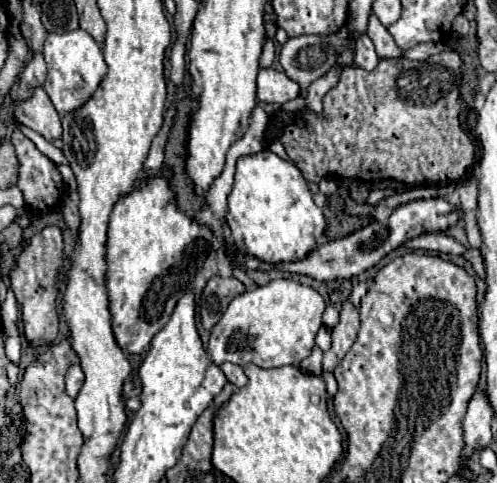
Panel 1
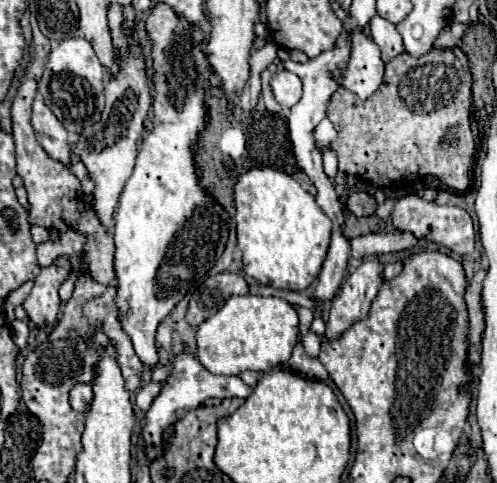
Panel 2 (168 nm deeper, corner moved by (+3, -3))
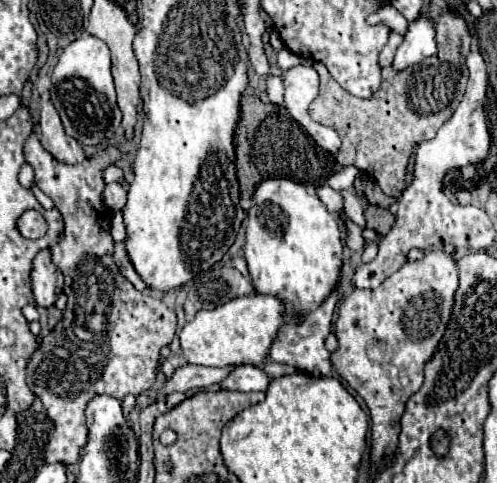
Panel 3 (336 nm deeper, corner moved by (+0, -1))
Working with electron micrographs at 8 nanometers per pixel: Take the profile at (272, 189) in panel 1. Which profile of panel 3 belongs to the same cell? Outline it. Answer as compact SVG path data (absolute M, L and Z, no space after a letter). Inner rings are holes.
M269 178L265 182L259 182L253 200L255 206L251 206L247 212L247 230L245 230L247 240L243 252L257 292L289 300L297 314L315 310L335 288L343 264L343 242L337 216L325 208L325 204L319 200L317 194L307 192L303 184L287 178Z

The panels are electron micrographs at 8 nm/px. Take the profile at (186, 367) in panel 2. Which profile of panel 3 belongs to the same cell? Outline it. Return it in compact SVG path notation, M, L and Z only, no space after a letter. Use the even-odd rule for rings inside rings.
M237 366L233 368L225 382L221 382L221 390L239 390L239 392L265 392L269 386L269 378L261 368L255 366Z

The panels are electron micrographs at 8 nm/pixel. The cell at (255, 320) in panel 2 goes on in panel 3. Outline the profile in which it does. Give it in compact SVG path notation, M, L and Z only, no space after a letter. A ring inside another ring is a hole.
M249 294L229 300L215 310L201 310L181 330L181 350L189 364L199 366L261 366L269 356L269 346L275 342L281 326L285 324L285 304L277 296Z

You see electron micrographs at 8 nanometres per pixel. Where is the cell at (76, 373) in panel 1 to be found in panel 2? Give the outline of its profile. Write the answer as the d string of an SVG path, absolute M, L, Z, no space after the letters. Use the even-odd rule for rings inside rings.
M76 384L72 390L70 390L70 404L76 412L88 412L88 406L94 398L94 392L92 392L92 386L88 384Z

